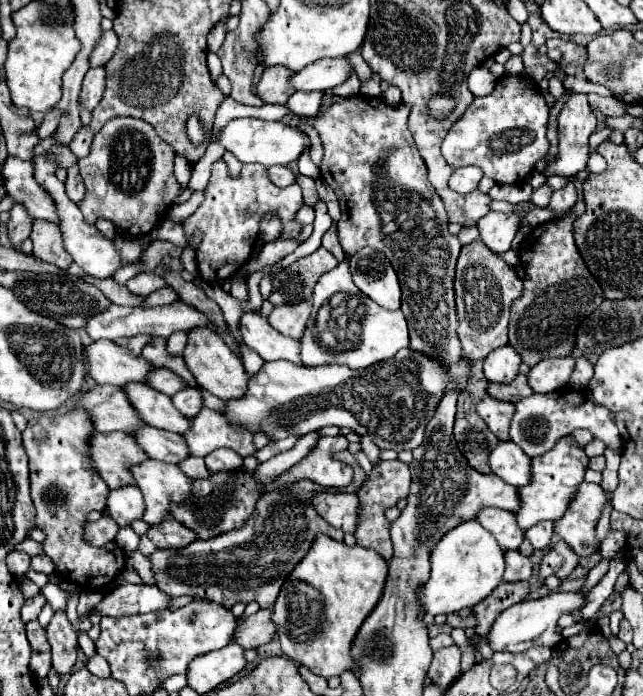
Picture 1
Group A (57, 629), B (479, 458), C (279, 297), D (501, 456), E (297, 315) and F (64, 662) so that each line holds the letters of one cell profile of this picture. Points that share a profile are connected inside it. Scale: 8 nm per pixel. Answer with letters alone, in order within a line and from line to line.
A F
B
C
D
E

